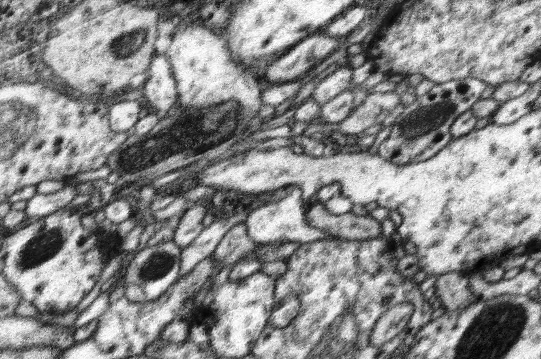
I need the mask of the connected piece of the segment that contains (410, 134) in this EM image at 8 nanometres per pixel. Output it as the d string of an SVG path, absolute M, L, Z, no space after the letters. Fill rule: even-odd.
M474 77L454 79L442 84L435 84L425 95L416 97L413 103L401 112L393 124L389 137L379 145L376 154L396 165L421 163L433 158L452 140L449 128L463 111L467 111L475 103L488 84Z

